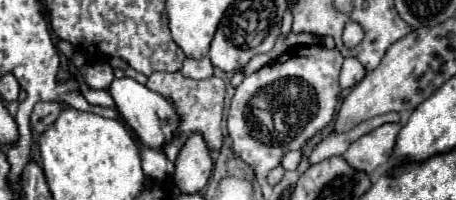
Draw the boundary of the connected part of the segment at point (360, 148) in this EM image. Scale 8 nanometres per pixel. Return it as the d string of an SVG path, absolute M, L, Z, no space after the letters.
M388 122L386 126L378 126L372 132L358 138L356 142L352 142L350 148L342 156L352 168L372 172L380 164L388 162L388 158L394 150L398 132L400 132L398 122Z

